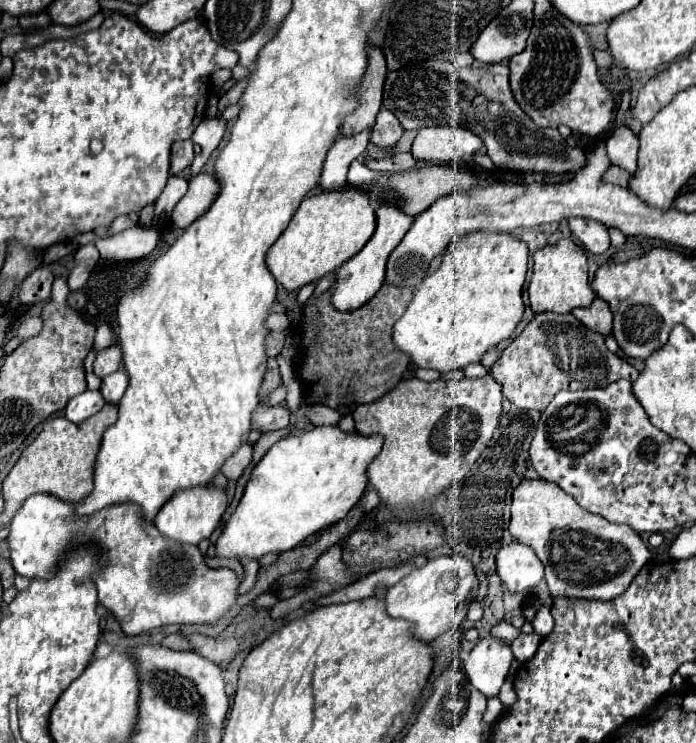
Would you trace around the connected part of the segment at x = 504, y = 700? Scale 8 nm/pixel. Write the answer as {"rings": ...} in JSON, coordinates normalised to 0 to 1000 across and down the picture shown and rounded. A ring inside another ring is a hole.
{"rings":[[[726,915],[720,931],[717,931],[717,942],[726,953],[734,953],[734,948],[740,948],[743,937],[740,937],[740,929],[737,929],[737,918],[734,915]]]}

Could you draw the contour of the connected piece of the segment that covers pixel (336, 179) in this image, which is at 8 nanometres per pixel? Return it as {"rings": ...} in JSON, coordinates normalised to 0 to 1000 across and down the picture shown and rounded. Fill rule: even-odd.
{"rings":[[[519,178],[516,183],[490,183],[478,191],[461,231],[461,253],[484,256],[499,248],[501,221],[527,199],[530,178]]]}

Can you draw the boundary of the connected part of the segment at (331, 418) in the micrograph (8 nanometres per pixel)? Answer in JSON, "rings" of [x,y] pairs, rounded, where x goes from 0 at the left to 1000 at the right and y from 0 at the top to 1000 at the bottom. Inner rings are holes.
{"rings":[[[453,544],[441,552],[441,565],[455,573],[455,571],[484,571],[490,563],[490,557],[473,546],[464,546],[464,544]]]}

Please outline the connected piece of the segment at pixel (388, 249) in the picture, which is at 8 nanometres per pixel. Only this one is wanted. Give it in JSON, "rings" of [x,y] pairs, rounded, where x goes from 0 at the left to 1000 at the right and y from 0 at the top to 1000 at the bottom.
{"rings":[[[545,275],[542,307],[539,307],[533,323],[519,334],[519,339],[513,345],[504,345],[504,350],[499,350],[484,363],[484,380],[478,385],[481,390],[476,398],[476,406],[484,417],[510,417],[542,396],[542,390],[553,380],[553,353],[556,353],[559,342],[568,336],[568,331],[579,323],[579,318],[591,307],[593,296],[596,296],[593,291],[573,285],[573,280],[568,280],[568,275]]]}

